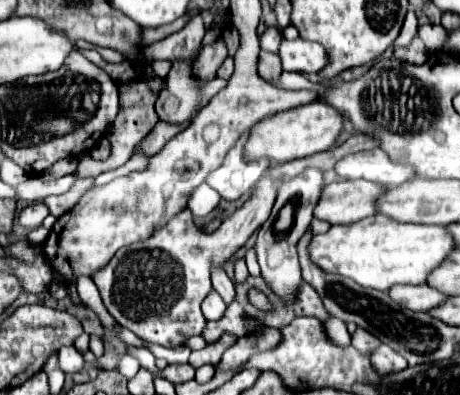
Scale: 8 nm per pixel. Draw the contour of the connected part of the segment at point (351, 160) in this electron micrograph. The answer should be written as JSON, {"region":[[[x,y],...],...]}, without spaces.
{"region":[[[382,148],[366,150],[362,154],[350,154],[336,162],[336,174],[344,180],[368,180],[380,186],[396,186],[410,178],[416,178],[414,170],[404,164],[390,164]]]}

